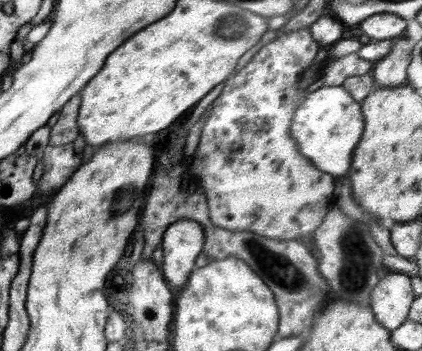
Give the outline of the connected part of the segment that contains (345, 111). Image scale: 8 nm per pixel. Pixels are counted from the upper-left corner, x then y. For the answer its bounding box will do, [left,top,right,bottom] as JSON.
[290,87,364,177]

